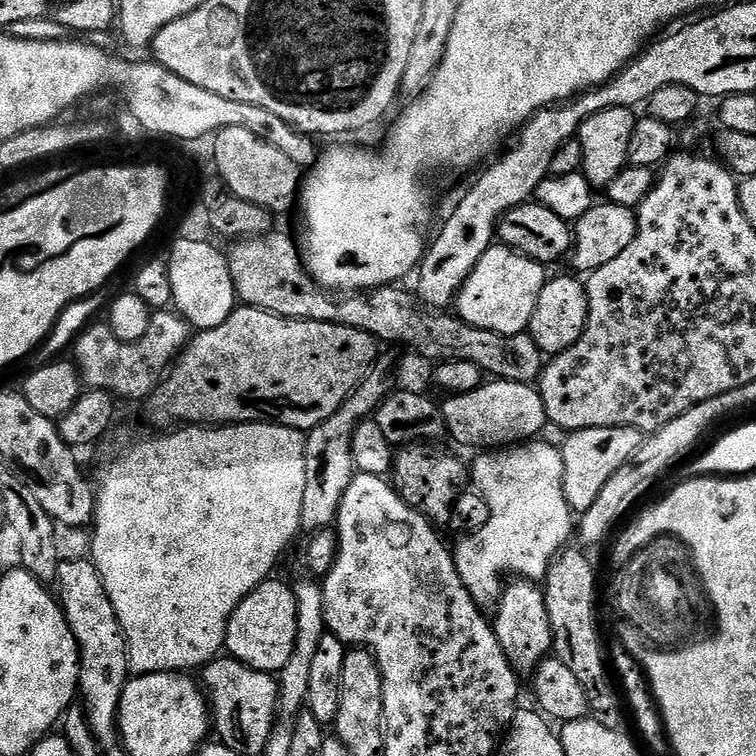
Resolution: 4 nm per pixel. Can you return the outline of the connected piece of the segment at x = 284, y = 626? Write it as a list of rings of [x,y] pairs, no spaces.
[[[277,578],[260,584],[234,610],[228,623],[224,647],[231,659],[259,672],[279,674],[290,654],[294,654],[294,638],[298,638],[298,602],[295,591]]]

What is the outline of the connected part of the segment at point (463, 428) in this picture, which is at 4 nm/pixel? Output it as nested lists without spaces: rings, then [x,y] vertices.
[[[493,379],[472,392],[452,394],[445,400],[448,401],[443,401],[442,411],[447,435],[475,450],[491,450],[531,441],[539,437],[540,431],[548,424],[542,398],[532,384]]]

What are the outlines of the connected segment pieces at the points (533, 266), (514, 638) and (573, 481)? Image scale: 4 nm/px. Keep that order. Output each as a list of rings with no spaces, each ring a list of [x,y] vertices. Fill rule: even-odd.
[[[497,242],[490,250],[486,250],[486,254],[482,254],[478,266],[474,266],[470,278],[466,278],[454,301],[455,311],[460,319],[475,328],[494,330],[507,336],[528,332],[534,306],[538,306],[538,298],[546,283],[544,272],[545,265]]]
[[[513,579],[505,587],[498,603],[495,605],[494,611],[496,611],[496,620],[494,616],[496,637],[510,662],[510,666],[517,674],[535,672],[545,660],[549,659],[550,653],[553,651],[552,623],[550,622],[550,614],[546,610],[546,598],[544,597],[543,587],[539,583],[530,580]]]
[[[606,426],[605,428],[583,428],[577,432],[567,433],[560,448],[562,466],[564,467],[564,493],[566,502],[573,513],[583,514],[594,506],[602,486],[610,482],[634,458],[634,454],[644,445],[645,433],[630,426]]]

